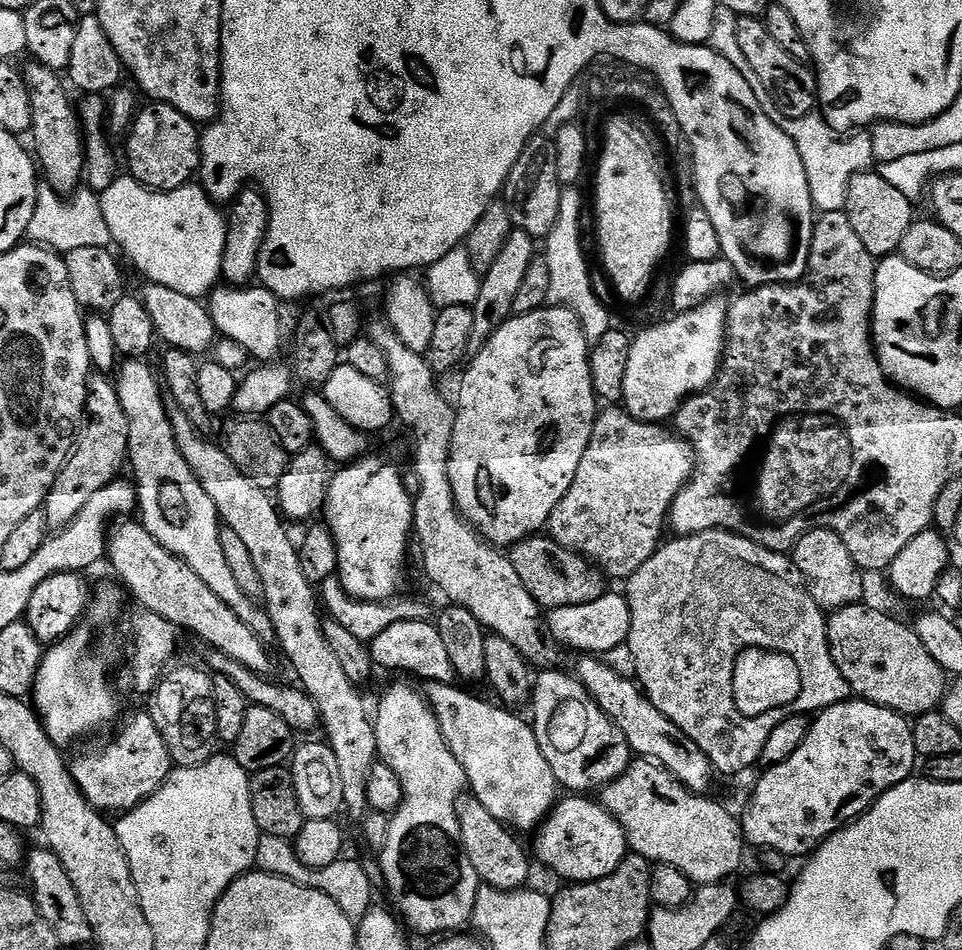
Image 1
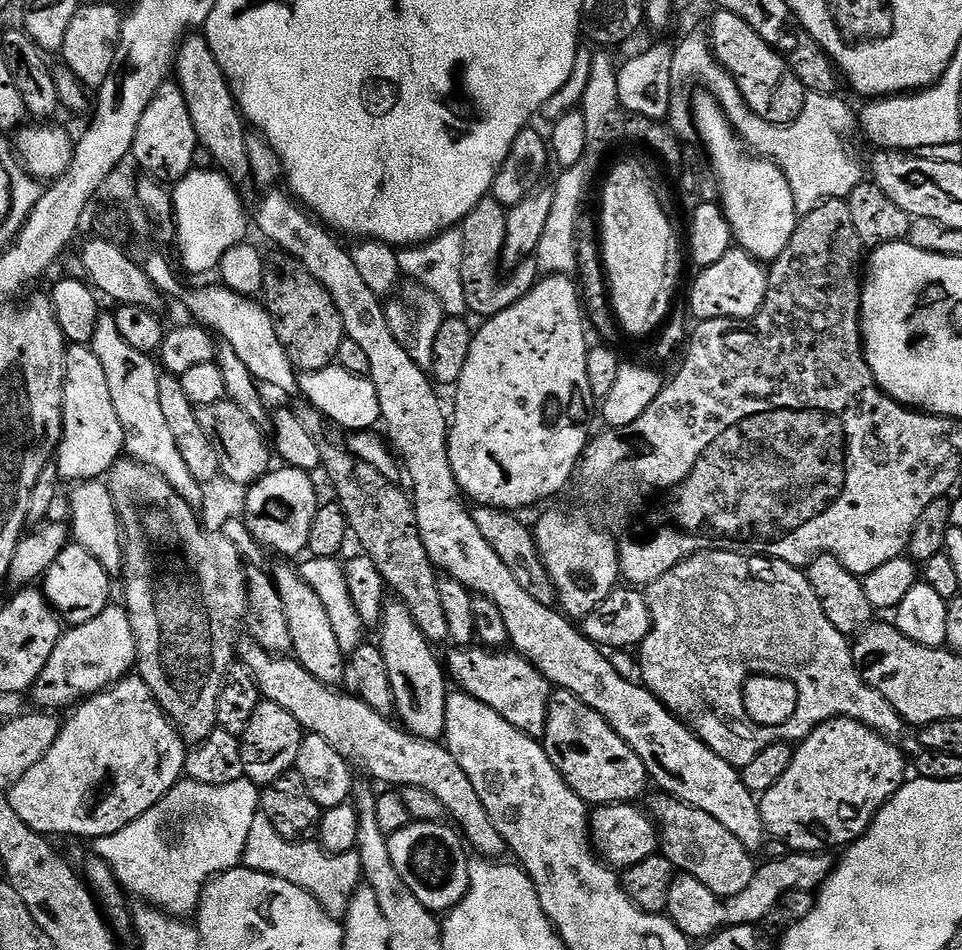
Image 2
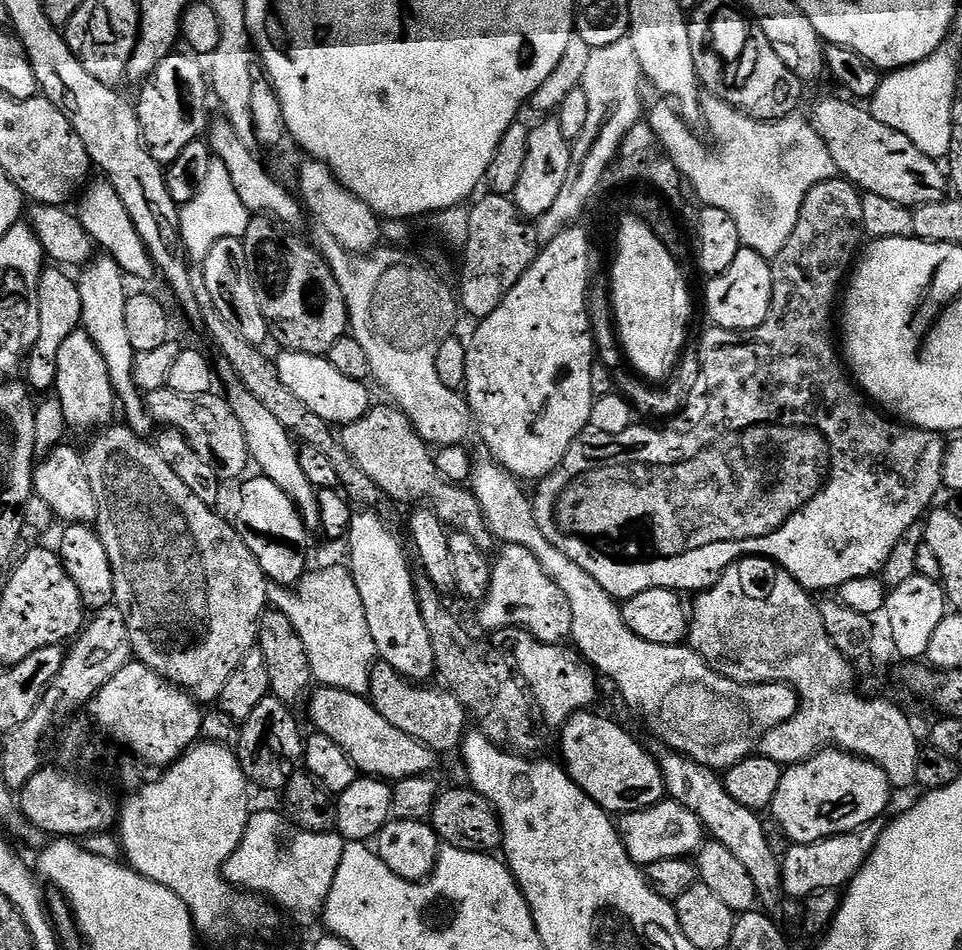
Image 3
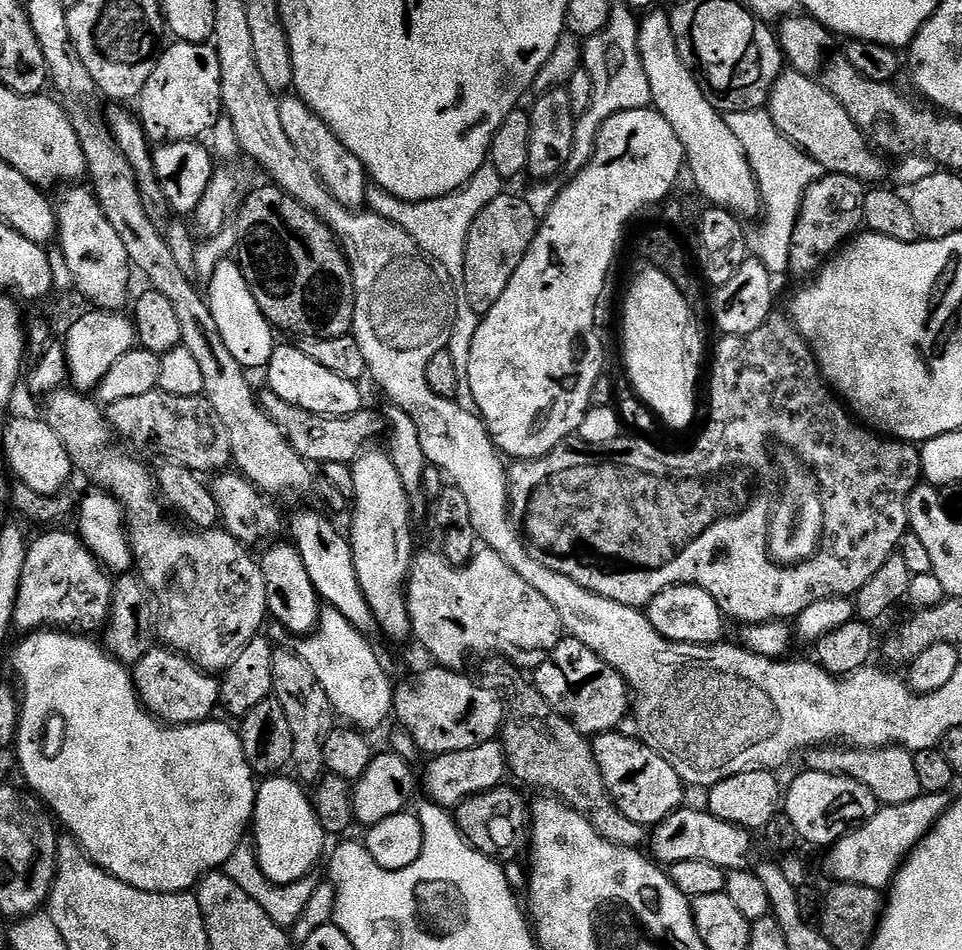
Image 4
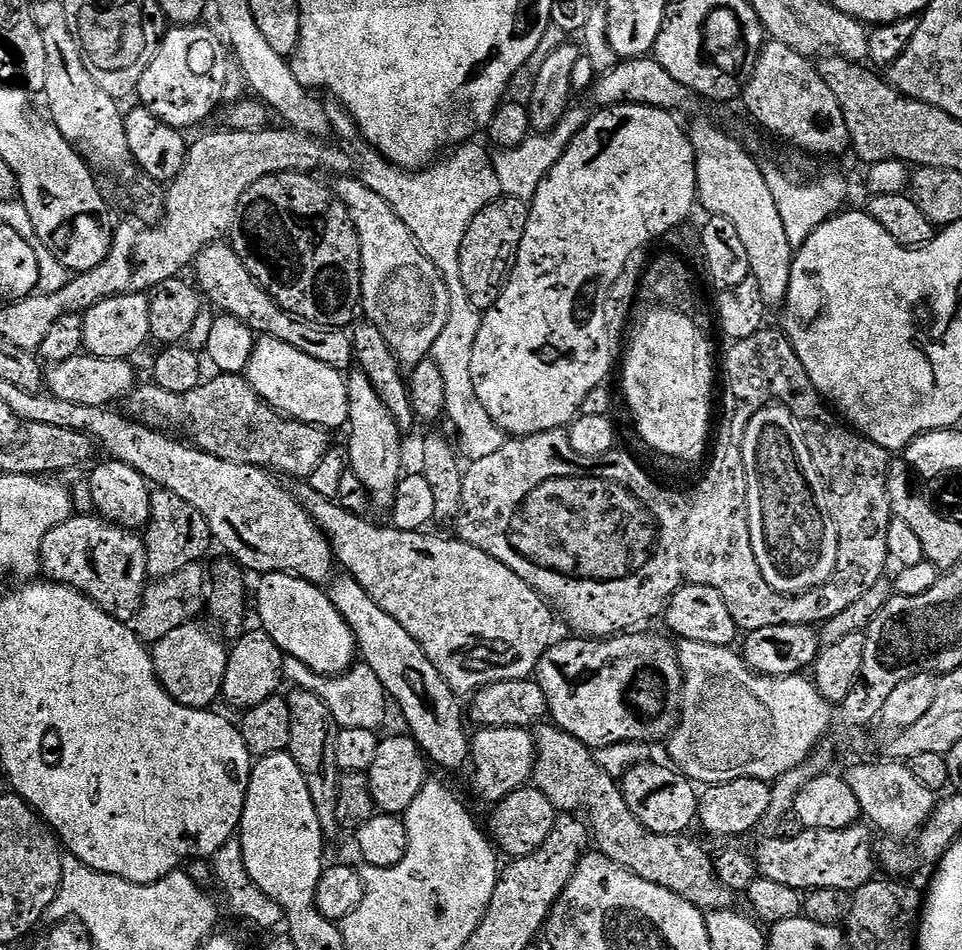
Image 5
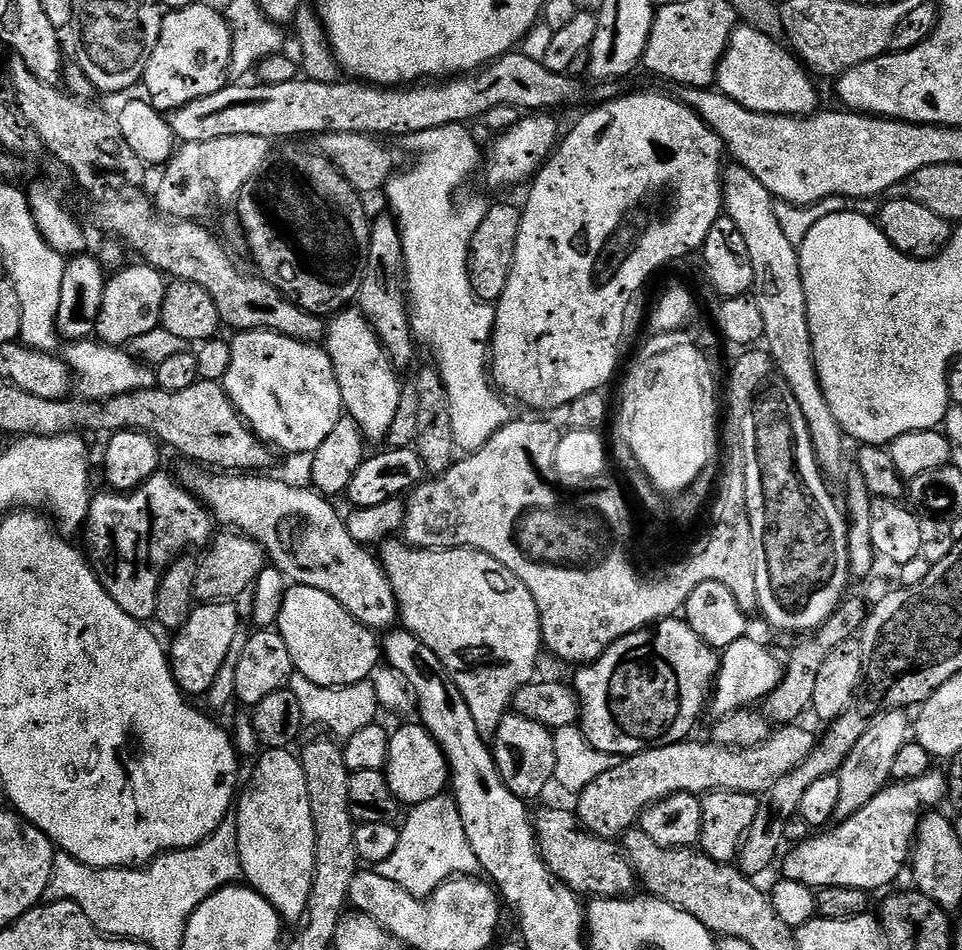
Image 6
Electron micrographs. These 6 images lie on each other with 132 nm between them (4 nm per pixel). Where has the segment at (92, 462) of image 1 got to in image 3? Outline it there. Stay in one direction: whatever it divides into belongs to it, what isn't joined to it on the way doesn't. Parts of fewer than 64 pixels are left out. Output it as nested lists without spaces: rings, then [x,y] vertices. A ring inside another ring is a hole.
[[[79,330],[70,334],[56,354],[57,380],[54,395],[62,402],[62,414],[69,429],[81,428],[91,433],[103,430],[113,423],[112,415],[117,415],[118,401],[110,382],[110,370],[106,370],[106,358],[98,354],[94,338]]]

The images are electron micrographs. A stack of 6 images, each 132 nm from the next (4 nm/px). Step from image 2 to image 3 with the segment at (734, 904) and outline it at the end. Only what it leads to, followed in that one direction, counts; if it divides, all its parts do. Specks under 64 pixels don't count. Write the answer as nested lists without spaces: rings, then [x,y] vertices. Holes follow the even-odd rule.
[[[879,823],[868,824],[859,832],[847,832],[831,836],[809,844],[792,844],[788,853],[782,856],[782,878],[784,879],[784,896],[803,898],[818,890],[840,890],[851,884],[858,870],[868,861],[882,831]]]

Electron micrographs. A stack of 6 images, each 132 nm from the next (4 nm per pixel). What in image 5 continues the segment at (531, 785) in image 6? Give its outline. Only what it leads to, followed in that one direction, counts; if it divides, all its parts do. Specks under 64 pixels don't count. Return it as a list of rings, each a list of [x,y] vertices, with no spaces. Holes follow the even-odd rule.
[[[481,727],[480,732],[470,740],[470,769],[472,768],[472,788],[484,800],[495,802],[505,800],[514,790],[525,787],[533,779],[536,769],[536,738],[527,728],[486,728]]]

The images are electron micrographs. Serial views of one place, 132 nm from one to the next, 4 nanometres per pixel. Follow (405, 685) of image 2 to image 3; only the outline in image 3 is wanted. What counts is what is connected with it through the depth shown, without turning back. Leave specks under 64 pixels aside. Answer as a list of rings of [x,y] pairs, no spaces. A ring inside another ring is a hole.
[[[360,510],[352,517],[351,527],[347,531],[346,543],[352,555],[350,571],[362,594],[362,606],[366,606],[366,623],[370,625],[370,634],[374,637],[376,655],[383,663],[394,666],[398,674],[413,682],[428,682],[436,676],[434,650],[430,646],[430,634],[426,634],[426,622],[422,622],[422,610],[418,610],[414,571],[408,565],[408,556],[404,553],[404,544],[388,529],[384,520],[379,520],[372,510]]]

